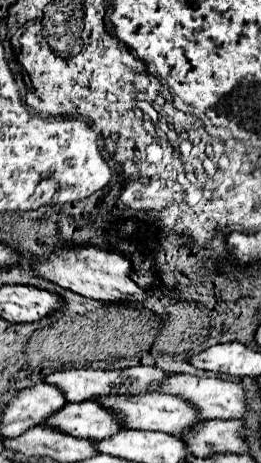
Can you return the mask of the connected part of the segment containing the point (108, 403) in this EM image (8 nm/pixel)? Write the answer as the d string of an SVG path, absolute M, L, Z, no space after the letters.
M146 393L146 395L106 395L94 399L98 405L106 407L114 413L122 425L122 429L142 429L142 431L162 431L170 435L182 435L186 429L196 425L200 419L190 403L172 395L160 393Z

